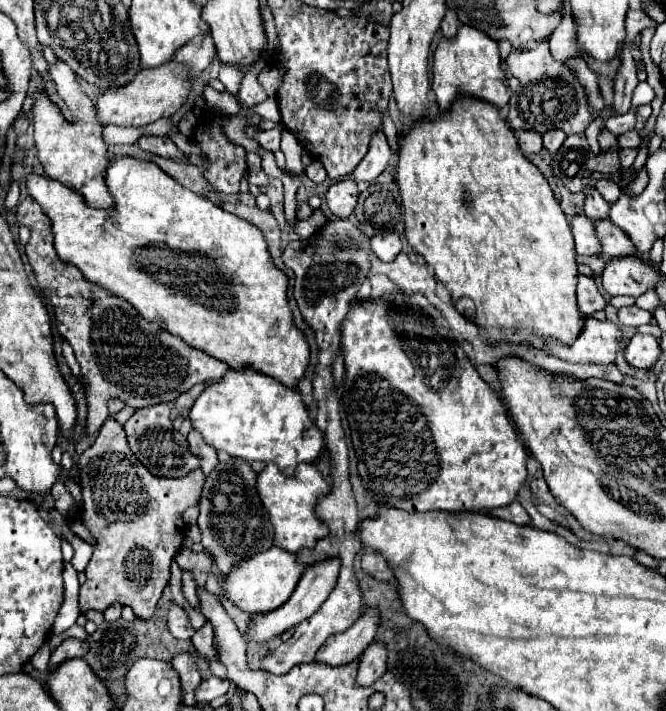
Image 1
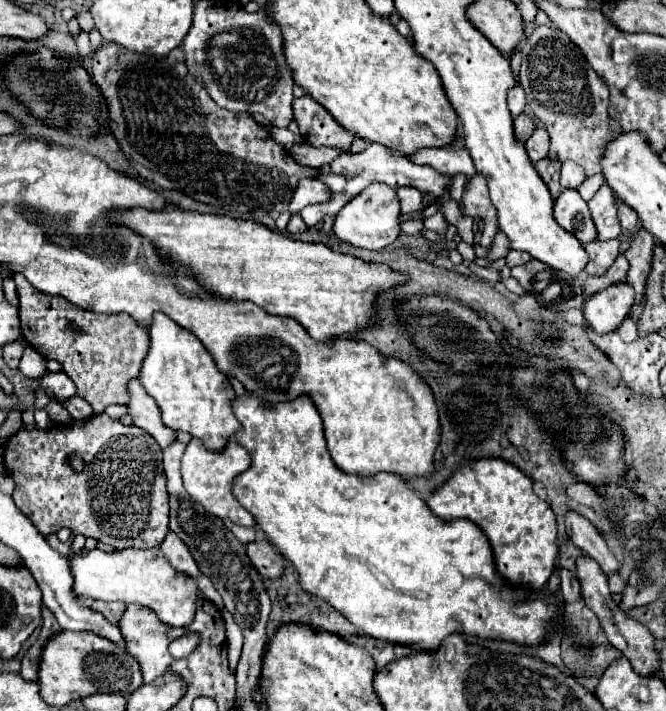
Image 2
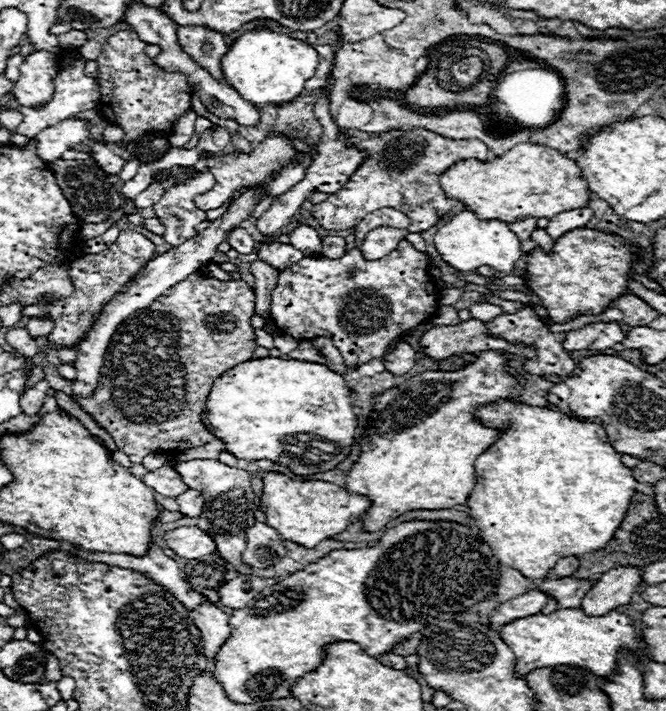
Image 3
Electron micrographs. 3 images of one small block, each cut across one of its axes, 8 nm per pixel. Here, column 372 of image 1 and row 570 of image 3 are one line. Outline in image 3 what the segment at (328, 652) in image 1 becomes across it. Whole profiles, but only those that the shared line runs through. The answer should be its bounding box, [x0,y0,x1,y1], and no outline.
[580,568,642,616]

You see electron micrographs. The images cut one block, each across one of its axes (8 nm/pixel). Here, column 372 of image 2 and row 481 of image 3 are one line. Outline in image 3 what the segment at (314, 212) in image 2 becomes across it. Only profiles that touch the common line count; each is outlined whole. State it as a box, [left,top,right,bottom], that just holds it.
[142,466,188,498]

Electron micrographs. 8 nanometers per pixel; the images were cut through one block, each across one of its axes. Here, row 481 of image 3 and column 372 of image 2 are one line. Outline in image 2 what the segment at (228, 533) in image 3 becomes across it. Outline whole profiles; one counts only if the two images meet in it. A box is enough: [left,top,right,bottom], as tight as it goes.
[332,182,400,250]

